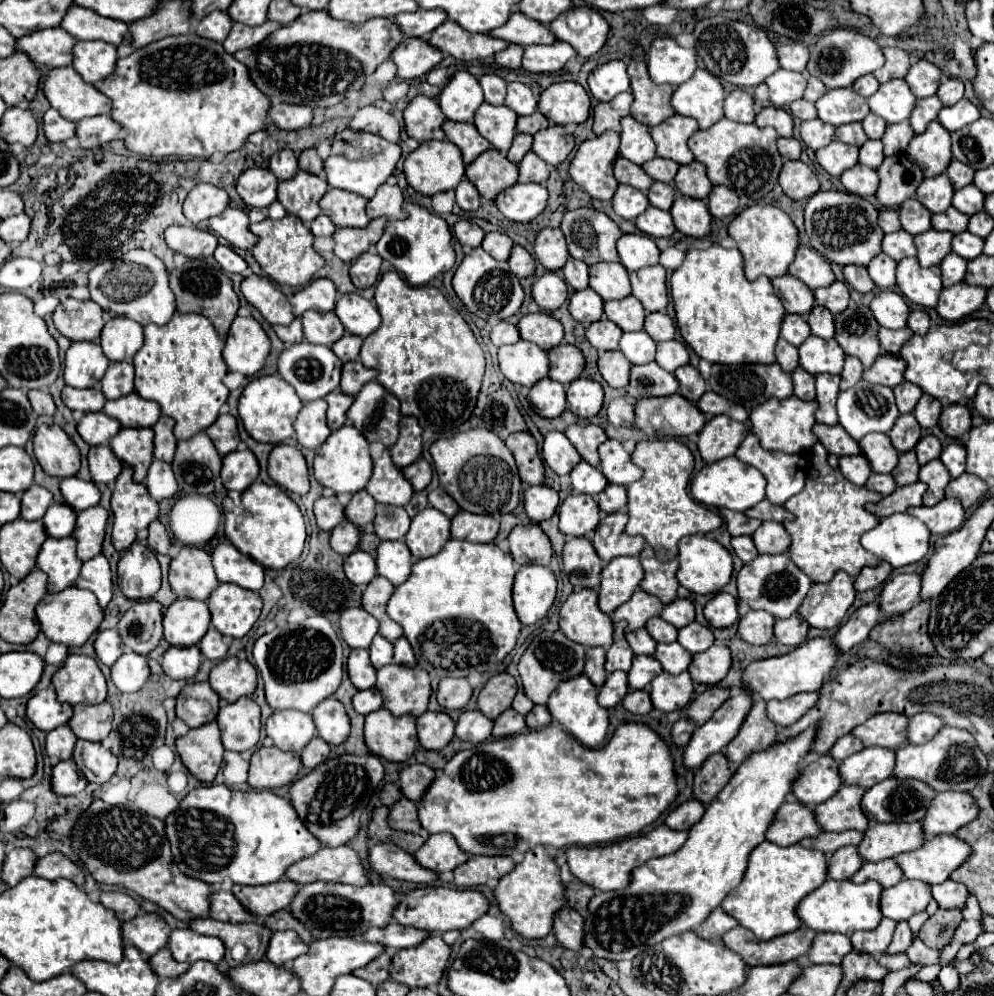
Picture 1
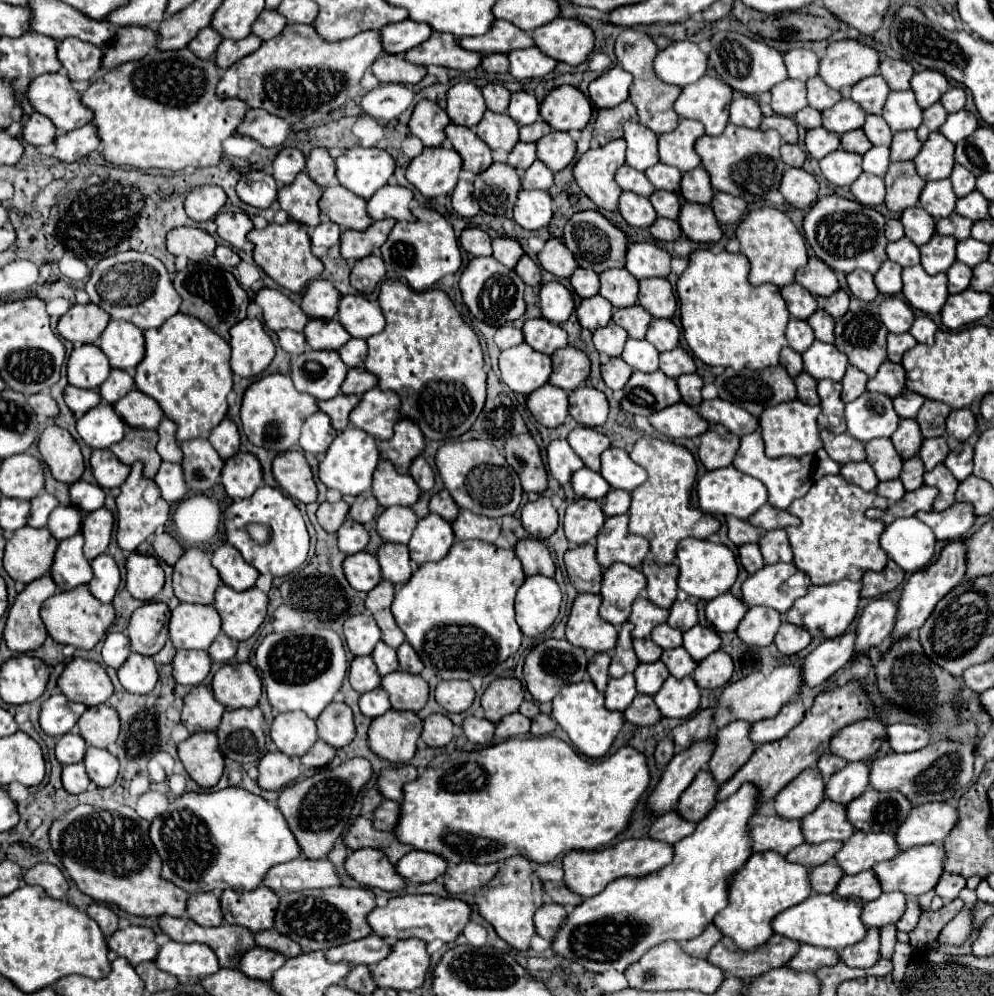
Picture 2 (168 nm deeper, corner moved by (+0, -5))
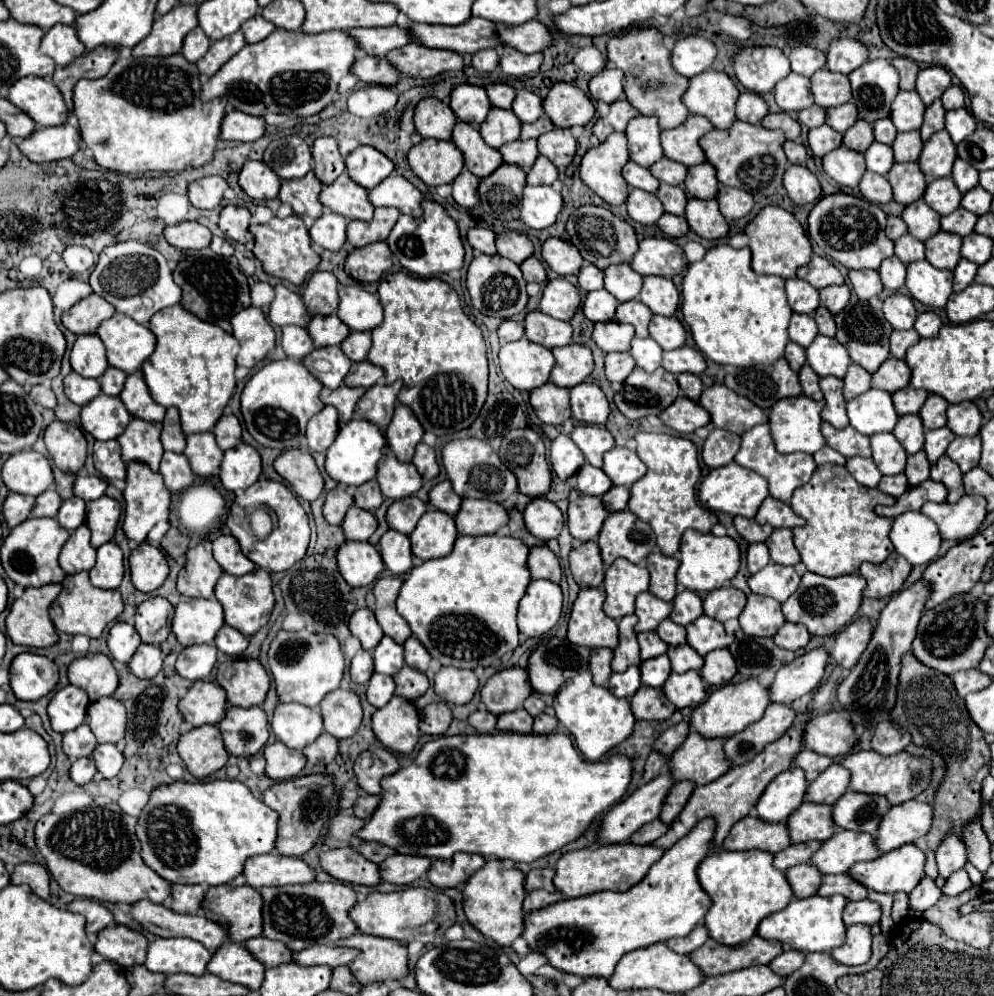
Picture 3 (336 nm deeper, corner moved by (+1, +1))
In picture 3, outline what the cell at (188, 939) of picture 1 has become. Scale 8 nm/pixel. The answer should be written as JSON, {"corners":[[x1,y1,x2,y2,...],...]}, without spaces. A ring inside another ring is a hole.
{"corners":[[156,939,148,945,146,967,156,973,204,975,212,953,192,939]]}

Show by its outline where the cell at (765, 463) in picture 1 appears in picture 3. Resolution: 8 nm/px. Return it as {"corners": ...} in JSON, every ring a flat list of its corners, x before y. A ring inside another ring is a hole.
{"corners":[[756,425,742,435,742,445,740,445,740,451,736,453,734,461,738,465,742,465,746,469,752,469,758,475,762,475,768,481,770,495,776,497,778,501,784,501,784,503,788,503,794,489,804,485,812,477,812,473,816,471,816,463,814,463,812,455,808,455,808,453,788,453,788,455,778,453,776,447,774,447,774,439,770,435,768,425]]}

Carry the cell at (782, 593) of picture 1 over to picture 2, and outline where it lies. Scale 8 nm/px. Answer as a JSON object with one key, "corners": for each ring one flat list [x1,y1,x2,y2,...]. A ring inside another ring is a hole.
{"corners":[[773,563,765,565,757,573,749,575,741,587,741,601,747,607,765,605,779,613,787,613,793,603,803,597,809,589,809,581,805,579,803,585,793,587,789,579,801,573,793,563]]}

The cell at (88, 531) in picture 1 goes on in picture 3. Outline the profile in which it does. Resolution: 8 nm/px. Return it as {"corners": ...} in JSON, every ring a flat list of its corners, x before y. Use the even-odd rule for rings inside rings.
{"corners":[[100,497,86,503,86,525,92,531,92,545,100,547,114,537,122,507,112,497]]}

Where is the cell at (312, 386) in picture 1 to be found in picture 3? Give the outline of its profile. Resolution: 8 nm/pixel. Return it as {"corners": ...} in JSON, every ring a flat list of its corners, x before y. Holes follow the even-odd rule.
{"corners":[[340,347,314,349,308,357,302,359,302,363,328,389,338,389,352,365,352,361,342,353]]}

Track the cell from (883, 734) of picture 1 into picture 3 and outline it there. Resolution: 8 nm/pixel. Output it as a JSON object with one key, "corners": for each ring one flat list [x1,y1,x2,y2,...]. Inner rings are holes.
{"corners":[[830,711,810,717,804,723,802,739,806,747,828,757,844,757,856,745,854,727,842,711]]}

